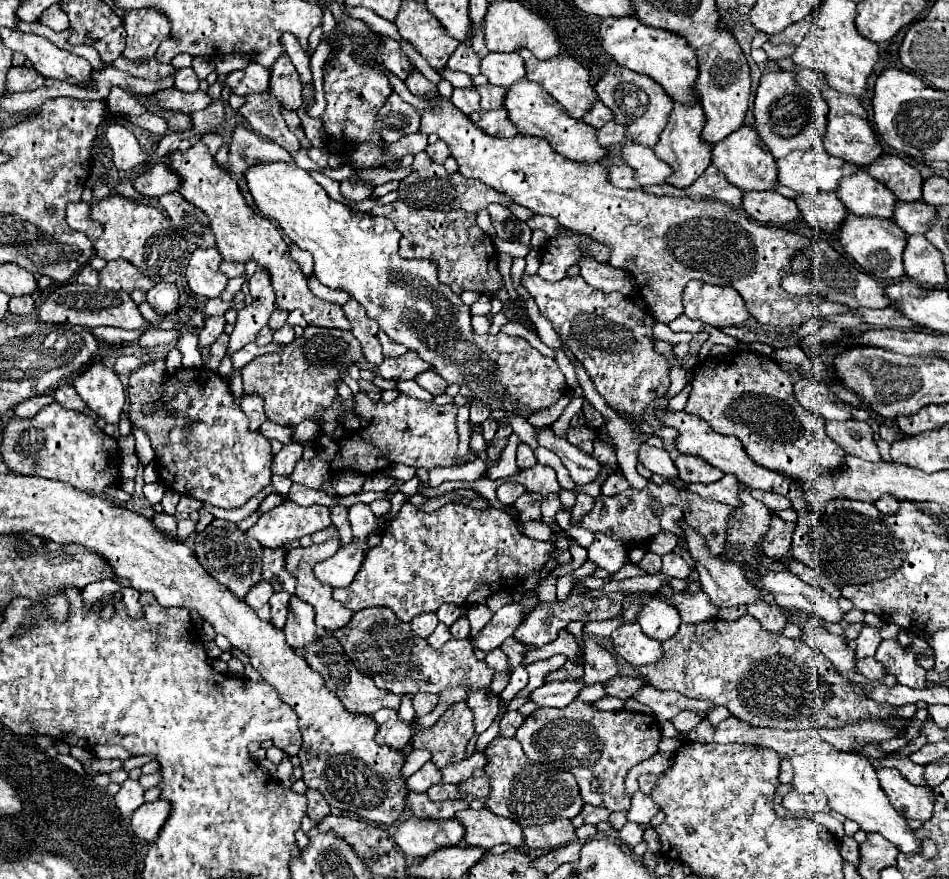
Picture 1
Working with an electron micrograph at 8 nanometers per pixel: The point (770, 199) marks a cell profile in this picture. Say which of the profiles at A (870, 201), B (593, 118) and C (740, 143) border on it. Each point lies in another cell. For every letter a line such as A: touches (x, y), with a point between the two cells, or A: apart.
A: apart
B: apart
C: touches (759, 191)

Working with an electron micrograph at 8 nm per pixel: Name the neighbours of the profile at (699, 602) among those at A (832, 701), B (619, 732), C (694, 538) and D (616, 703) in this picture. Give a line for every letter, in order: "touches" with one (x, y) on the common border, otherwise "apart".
A: touches (700, 621)
B: apart
C: touches (709, 600)
D: apart

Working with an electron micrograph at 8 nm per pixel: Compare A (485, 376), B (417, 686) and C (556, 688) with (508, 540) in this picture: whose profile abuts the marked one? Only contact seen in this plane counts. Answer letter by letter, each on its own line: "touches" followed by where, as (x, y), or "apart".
A: apart
B: touches (385, 607)
C: apart

